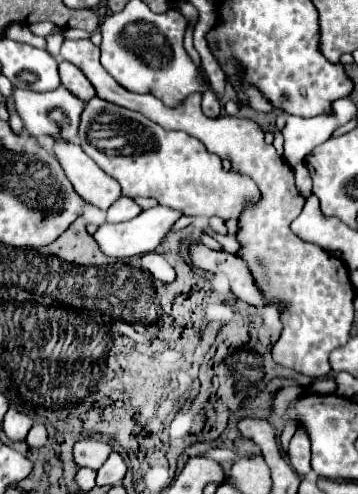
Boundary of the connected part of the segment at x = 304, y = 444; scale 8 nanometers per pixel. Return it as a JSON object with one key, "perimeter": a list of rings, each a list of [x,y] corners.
{"perimeter":[[[296,430],[296,434],[292,436],[290,448],[288,448],[288,458],[290,458],[292,468],[300,476],[306,476],[310,472],[310,442],[304,432]]]}

